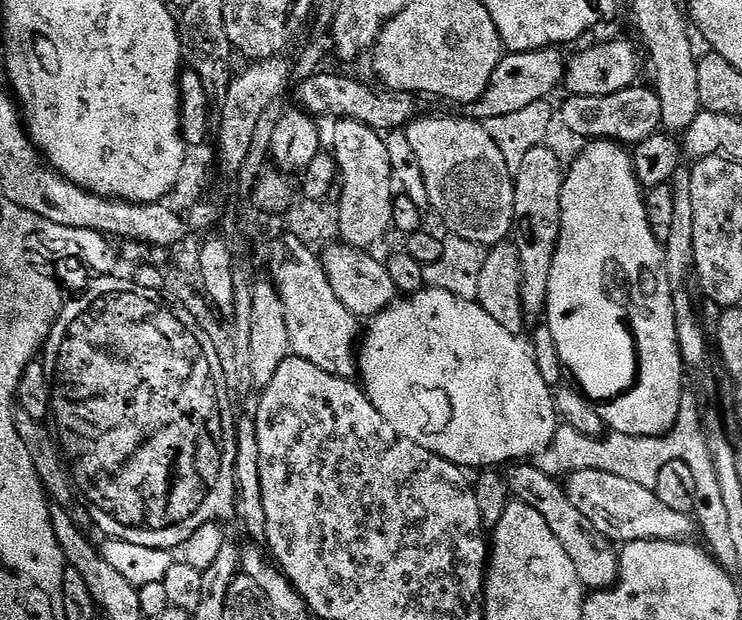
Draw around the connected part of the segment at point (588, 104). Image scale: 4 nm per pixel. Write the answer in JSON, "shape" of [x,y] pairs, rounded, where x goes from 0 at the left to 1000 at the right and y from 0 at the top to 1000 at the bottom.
{"shape":[[[853,139],[833,145],[833,152],[795,152],[794,155],[765,155],[761,168],[752,174],[752,187],[776,219],[792,219],[794,227],[823,226],[841,235],[856,235],[872,219],[885,218],[892,202],[892,165],[877,140]]]}

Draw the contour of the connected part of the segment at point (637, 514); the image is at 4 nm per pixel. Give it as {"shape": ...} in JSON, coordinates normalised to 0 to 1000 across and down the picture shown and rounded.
{"shape":[[[779,758],[774,765],[768,765],[767,768],[764,768],[763,792],[765,795],[768,810],[771,810],[774,816],[776,816],[783,826],[783,829],[787,831],[787,837],[791,844],[792,852],[801,855],[805,866],[813,868],[811,865],[815,865],[815,868],[819,869],[815,873],[819,874],[827,874],[822,871],[836,871],[834,876],[837,879],[848,877],[849,874],[854,874],[856,871],[920,871],[923,874],[927,874],[931,873],[941,858],[939,844],[931,831],[927,831],[925,827],[914,827],[912,823],[906,823],[903,818],[898,816],[898,811],[892,810],[883,792],[872,789],[871,784],[863,784],[856,777],[849,777],[848,773],[833,771],[833,768],[829,765],[813,763],[811,758]]]}

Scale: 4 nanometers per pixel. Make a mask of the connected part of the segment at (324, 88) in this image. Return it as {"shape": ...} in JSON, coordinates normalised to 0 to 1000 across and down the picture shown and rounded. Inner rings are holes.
{"shape":[[[430,116],[400,137],[400,165],[412,181],[423,187],[445,184],[447,190],[482,194],[491,202],[522,216],[555,198],[567,179],[566,168],[554,148],[530,148],[518,142],[507,148],[493,135],[456,119]]]}

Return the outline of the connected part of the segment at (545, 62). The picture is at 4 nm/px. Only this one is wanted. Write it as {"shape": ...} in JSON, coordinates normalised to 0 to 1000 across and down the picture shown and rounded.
{"shape":[[[745,74],[728,77],[724,84],[685,84],[675,90],[651,155],[629,169],[629,185],[654,197],[671,185],[697,182],[726,161],[737,163],[743,148],[749,140],[753,144],[760,132],[763,90],[755,84],[759,82]]]}

